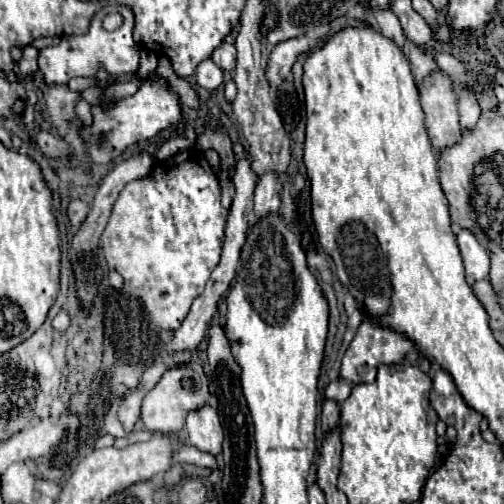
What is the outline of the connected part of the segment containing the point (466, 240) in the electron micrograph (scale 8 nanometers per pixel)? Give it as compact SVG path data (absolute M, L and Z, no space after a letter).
M460 230L460 234L458 234L458 246L460 246L462 258L464 258L464 266L466 266L466 282L472 286L474 282L488 278L490 256L478 244L478 240L474 238L474 234L468 232L468 230Z

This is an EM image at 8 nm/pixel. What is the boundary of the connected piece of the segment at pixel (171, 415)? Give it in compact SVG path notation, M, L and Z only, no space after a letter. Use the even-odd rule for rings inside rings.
M188 362L186 368L170 368L162 380L146 394L142 402L142 422L146 430L160 434L178 434L184 428L184 420L190 412L200 410L208 404L208 380L202 372L202 366L196 362Z

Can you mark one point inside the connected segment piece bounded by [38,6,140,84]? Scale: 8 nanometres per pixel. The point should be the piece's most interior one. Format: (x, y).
(116, 52)

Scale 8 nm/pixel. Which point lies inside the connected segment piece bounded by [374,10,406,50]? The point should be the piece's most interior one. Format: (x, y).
(389, 26)

